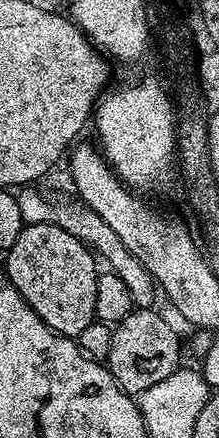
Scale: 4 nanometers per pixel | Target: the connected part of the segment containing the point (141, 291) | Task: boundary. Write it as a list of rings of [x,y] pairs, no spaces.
[[[28,185],[21,188],[17,192],[18,204],[20,205],[20,215],[24,225],[38,224],[38,223],[52,223],[58,227],[64,229],[65,232],[71,233],[74,237],[80,240],[83,244],[89,247],[100,259],[101,257],[108,261],[107,266],[115,272],[124,282],[124,285],[128,287],[128,293],[132,296],[132,301],[137,310],[151,310],[155,304],[156,297],[158,298],[157,284],[151,274],[144,269],[144,265],[135,255],[131,254],[129,249],[120,241],[120,237],[113,232],[111,228],[96,213],[93,213],[89,206],[80,201],[60,201],[58,199],[52,199],[42,192],[38,191],[39,188]]]

